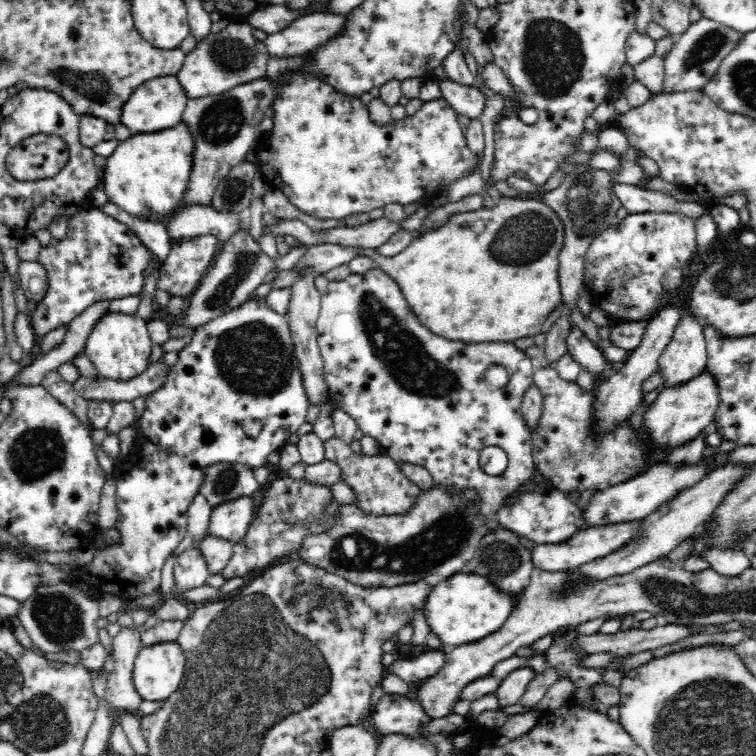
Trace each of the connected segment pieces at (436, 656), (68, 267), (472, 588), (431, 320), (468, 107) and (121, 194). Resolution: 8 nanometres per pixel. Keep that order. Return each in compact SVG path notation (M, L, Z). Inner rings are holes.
M431 650L413 658L403 658L392 662L388 671L395 672L408 683L425 680L436 676L446 664L444 650Z
M99 208L82 210L69 219L67 238L62 241L53 241L48 248L43 248L39 262L47 271L50 289L47 296L37 304L38 309L30 313L31 325L34 332L45 335L52 328L60 324L67 325L82 310L94 302L109 301L124 298L124 296L136 296L142 290L143 270L147 266L149 250L140 243L136 235L132 235L129 228L118 222L110 215L104 214Z
M468 572L456 573L434 585L432 594L426 598L424 616L432 633L436 633L436 635L440 637L444 646L453 648L458 645L465 645L466 643L482 640L482 638L494 634L496 630L500 630L500 628L504 626L504 622L510 618L516 600L516 595L510 595L510 593L500 589L500 587L494 585L488 577L470 574Z
M500 197L498 204L492 209L478 209L468 211L462 214L454 214L450 216L450 220L443 228L437 230L419 232L412 240L410 246L402 253L395 256L383 256L378 254L376 250L369 253L372 261L376 263L376 267L381 269L384 274L388 275L392 281L398 285L400 294L406 299L406 305L410 307L410 311L414 310L414 316L418 318L418 322L422 322L422 326L426 326L432 334L438 334L446 340L452 342L466 342L466 344L482 344L482 342L513 342L518 338L534 337L536 334L542 333L542 326L548 318L548 314L554 310L555 306L562 302L560 295L560 285L558 282L558 256L560 249L564 244L564 225L559 216L550 209L545 203L539 203L530 198L514 199L510 197ZM476 220L484 220L486 223L486 231L484 234L474 234L472 222Z
M448 77L438 80L441 98L462 116L477 118L484 108L484 97L477 86L466 86L450 80Z
M180 121L176 126L156 133L131 135L123 142L124 144L118 144L114 152L108 156L107 165L100 177L100 187L109 194L110 202L147 221L164 220L172 212L179 211L186 202L194 162L194 133L190 132L188 125Z

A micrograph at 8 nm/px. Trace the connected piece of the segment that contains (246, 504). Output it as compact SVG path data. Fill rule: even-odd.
M243 496L214 507L206 535L218 535L233 543L246 536L252 520L257 517L258 504L251 496Z

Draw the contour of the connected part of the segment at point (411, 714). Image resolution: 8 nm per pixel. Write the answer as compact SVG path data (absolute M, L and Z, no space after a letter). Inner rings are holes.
M383 694L376 706L372 708L370 719L374 729L379 734L409 734L409 736L419 736L420 726L426 724L426 722L432 722L430 716L424 714L424 711L420 709L420 705L415 700L407 700L403 695L397 694Z

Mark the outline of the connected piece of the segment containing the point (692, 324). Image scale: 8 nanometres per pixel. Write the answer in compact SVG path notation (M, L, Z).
M685 315L678 322L672 342L666 346L659 361L666 385L681 385L702 374L708 353L703 323L694 315Z

